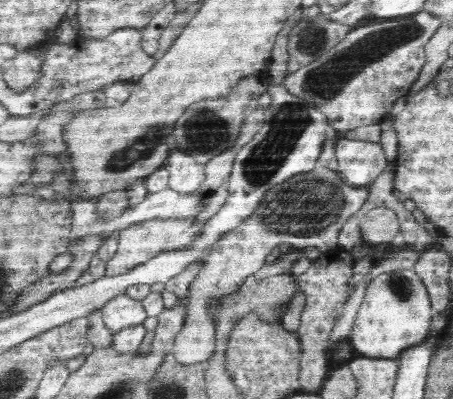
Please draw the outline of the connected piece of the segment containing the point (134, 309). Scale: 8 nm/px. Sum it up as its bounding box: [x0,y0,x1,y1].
[100,293,148,334]

